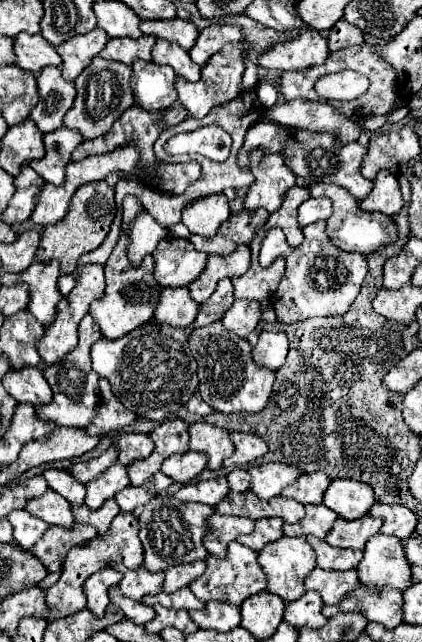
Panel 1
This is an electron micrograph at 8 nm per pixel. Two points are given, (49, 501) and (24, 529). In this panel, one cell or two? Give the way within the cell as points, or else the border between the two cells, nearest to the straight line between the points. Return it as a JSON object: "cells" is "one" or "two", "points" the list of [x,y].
{"cells":"two","points":[[25,508],[29,513],[32,513],[39,519],[43,519],[50,526]]}

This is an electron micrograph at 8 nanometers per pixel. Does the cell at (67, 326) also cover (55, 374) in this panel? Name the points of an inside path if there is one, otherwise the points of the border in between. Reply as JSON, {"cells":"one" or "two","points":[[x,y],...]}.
{"cells":"two","points":[[42,367],[54,365],[72,352],[78,343],[80,322],[83,320],[83,317],[89,314]]}

